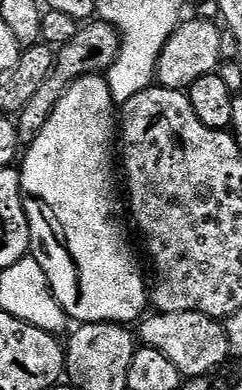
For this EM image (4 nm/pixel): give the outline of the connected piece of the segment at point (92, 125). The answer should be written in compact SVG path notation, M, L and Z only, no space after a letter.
M85 73L62 91L65 92L59 95L39 137L28 144L19 163L21 193L25 196L25 212L31 229L31 258L43 265L43 273L47 273L47 281L70 320L78 324L129 325L132 319L140 320L146 314L151 295L117 216L117 183L113 180L115 104L109 80L101 73Z

